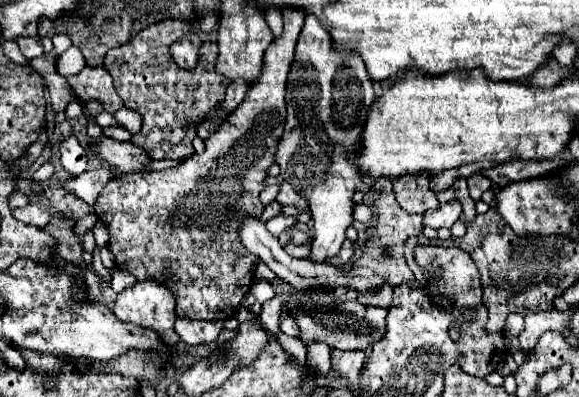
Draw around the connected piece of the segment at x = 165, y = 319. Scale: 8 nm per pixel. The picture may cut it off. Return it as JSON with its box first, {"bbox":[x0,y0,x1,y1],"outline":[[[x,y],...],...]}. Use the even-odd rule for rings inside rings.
{"bbox":[114,279,180,345],"outline":[[[152,279],[136,281],[132,287],[124,289],[116,297],[114,313],[124,323],[134,323],[134,325],[144,325],[148,329],[156,329],[164,337],[164,341],[168,341],[168,345],[176,345],[180,341],[178,333],[172,329],[176,321],[176,295],[170,293],[168,287],[162,283],[156,283]]]}

